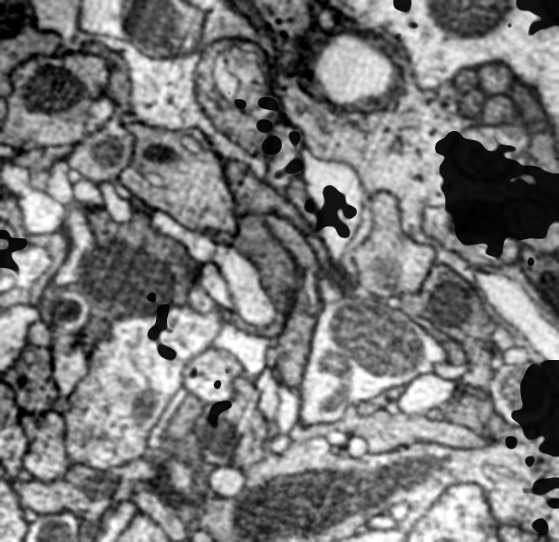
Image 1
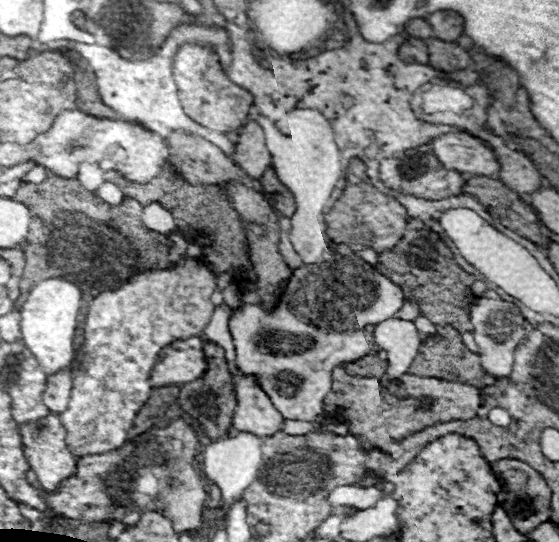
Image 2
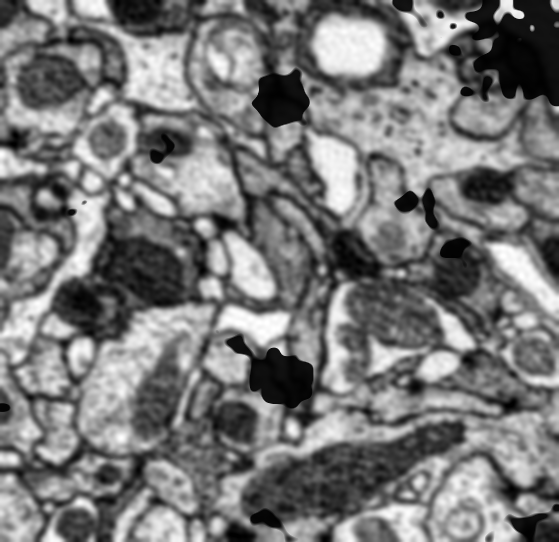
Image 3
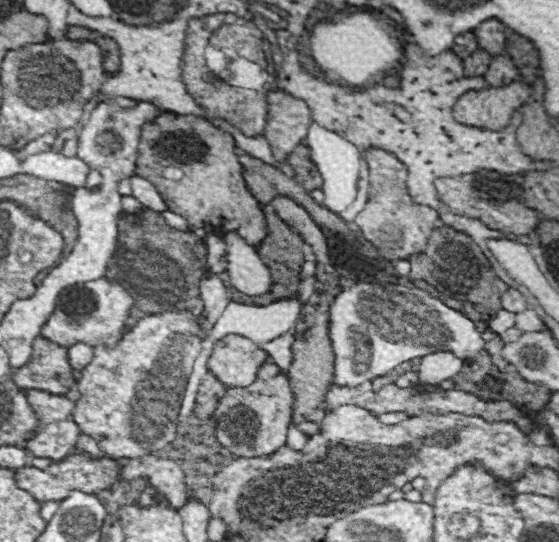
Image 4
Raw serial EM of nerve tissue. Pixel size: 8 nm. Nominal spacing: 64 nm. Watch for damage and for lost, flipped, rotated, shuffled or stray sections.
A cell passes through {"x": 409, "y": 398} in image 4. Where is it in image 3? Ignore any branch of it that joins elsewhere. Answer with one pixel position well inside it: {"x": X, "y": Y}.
{"x": 394, "y": 404}

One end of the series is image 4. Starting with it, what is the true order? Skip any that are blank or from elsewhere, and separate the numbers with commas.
4, 3, 1, 2

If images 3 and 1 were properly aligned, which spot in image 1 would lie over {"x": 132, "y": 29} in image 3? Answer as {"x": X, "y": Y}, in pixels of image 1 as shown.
{"x": 139, "y": 43}

